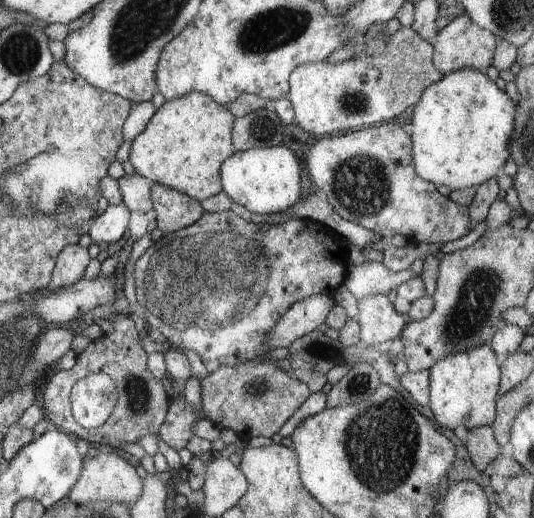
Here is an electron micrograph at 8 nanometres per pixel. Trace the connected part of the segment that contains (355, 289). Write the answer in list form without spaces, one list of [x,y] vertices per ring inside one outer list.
[[[369,260],[362,264],[355,265],[347,262],[346,280],[342,282],[347,286],[349,292],[361,300],[371,294],[386,294],[398,287],[400,279],[407,280],[411,276],[416,276],[410,269],[402,271],[400,274],[393,274],[383,263]]]

